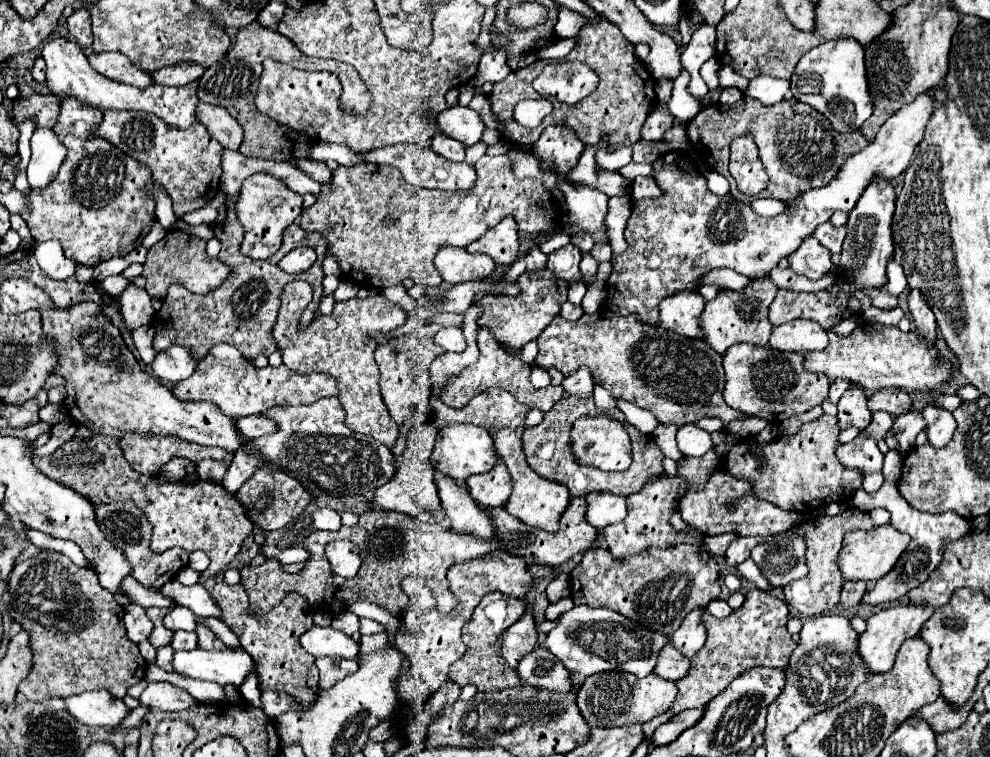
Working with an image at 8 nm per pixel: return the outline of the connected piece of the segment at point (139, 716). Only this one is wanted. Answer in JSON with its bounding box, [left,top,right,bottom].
[117,706,149,730]

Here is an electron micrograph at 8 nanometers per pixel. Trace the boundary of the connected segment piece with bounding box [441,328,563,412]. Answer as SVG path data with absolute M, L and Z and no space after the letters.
M479 328L479 336L477 336L477 344L479 344L479 360L475 364L471 364L469 368L465 368L457 378L451 378L451 382L445 386L441 400L443 404L459 410L463 408L473 396L477 396L479 392L485 392L491 386L499 386L505 388L507 392L511 392L517 400L525 402L529 408L539 408L541 412L547 412L553 408L553 404L563 396L563 386L547 386L547 388L535 388L529 380L531 374L531 366L525 364L521 358L509 356L505 354L505 350L499 346L499 342L495 340L495 336L487 330L487 328Z

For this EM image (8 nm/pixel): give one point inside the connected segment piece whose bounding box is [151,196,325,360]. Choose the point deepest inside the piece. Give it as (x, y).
(242, 311)

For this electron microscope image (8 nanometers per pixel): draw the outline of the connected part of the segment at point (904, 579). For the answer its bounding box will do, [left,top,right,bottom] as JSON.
[851,482,971,606]

